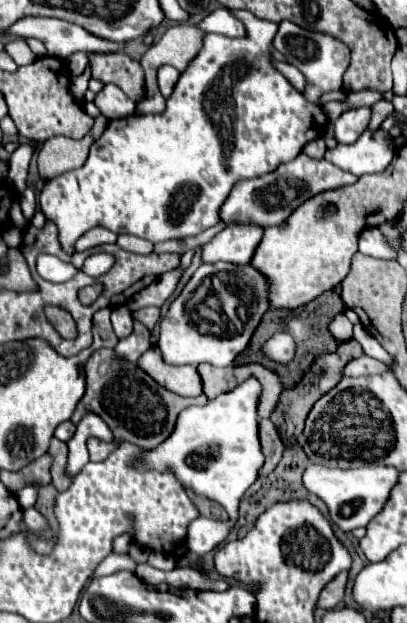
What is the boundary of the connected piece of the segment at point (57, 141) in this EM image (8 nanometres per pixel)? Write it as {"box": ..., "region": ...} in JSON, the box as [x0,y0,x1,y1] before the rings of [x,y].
{"box":[37,116,106,181],"region":[[[100,116],[100,118],[96,118],[96,124],[90,130],[90,134],[86,134],[86,138],[82,138],[78,142],[74,142],[72,138],[66,138],[66,136],[54,136],[54,138],[46,140],[40,148],[37,160],[40,178],[47,181],[68,170],[80,168],[88,158],[92,142],[96,142],[100,138],[104,128],[106,128],[106,118]]]}

